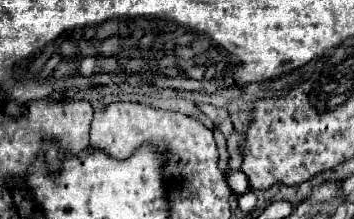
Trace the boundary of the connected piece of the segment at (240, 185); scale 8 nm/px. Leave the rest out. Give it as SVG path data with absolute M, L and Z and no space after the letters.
M226 169L226 183L230 185L230 189L234 191L234 193L238 193L238 195L242 195L242 193L246 193L248 191L248 179L246 179L246 175L242 173L242 171L238 171L238 169Z

